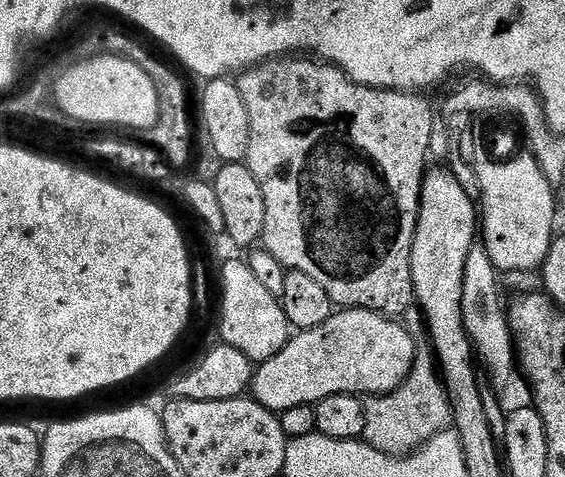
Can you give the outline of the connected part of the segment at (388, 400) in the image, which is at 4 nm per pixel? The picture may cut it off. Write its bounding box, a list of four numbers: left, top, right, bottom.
[364,350,453,455]

